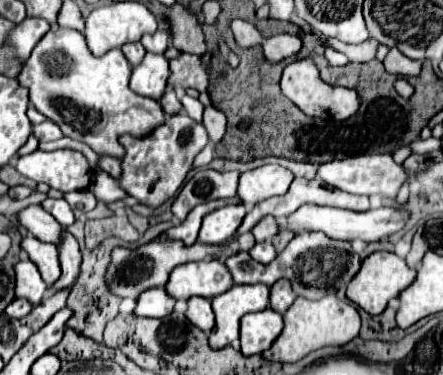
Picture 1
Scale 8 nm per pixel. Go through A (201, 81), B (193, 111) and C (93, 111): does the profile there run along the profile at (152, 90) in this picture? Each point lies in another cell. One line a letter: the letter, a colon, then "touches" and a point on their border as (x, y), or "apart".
A: touches (170, 73)
B: apart
C: touches (136, 92)

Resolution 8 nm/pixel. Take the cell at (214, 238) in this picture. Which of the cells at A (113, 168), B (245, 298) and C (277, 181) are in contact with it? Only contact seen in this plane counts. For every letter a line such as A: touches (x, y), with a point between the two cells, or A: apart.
A: apart
B: apart
C: touches (244, 205)

